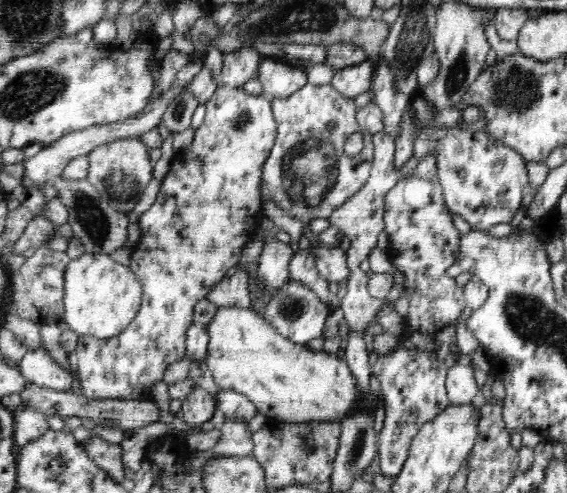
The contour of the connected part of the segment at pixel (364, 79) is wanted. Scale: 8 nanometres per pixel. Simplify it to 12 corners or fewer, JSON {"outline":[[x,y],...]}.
{"outline":[[365,60],[336,72],[335,91],[355,100],[372,88],[376,62]]}

